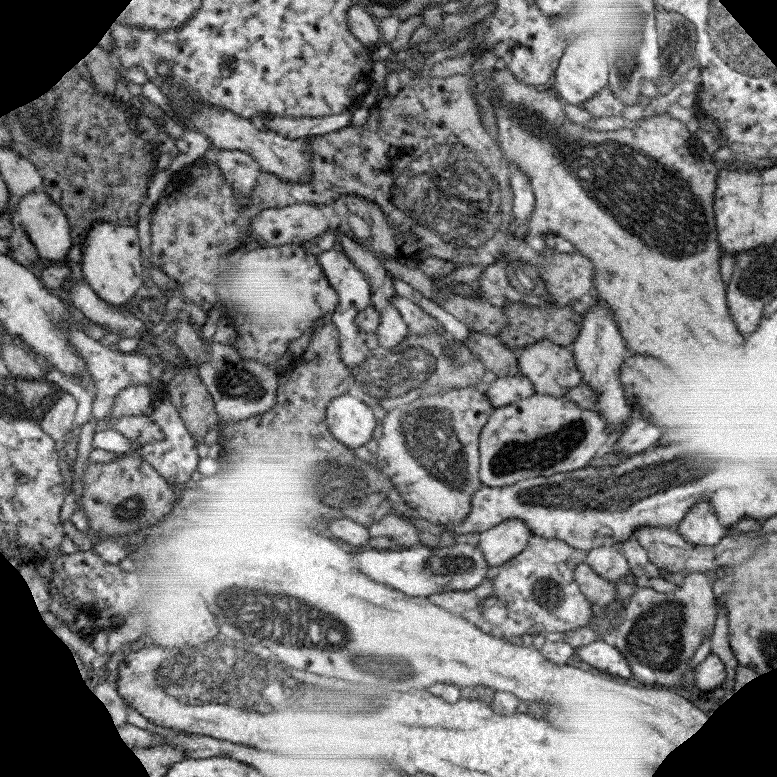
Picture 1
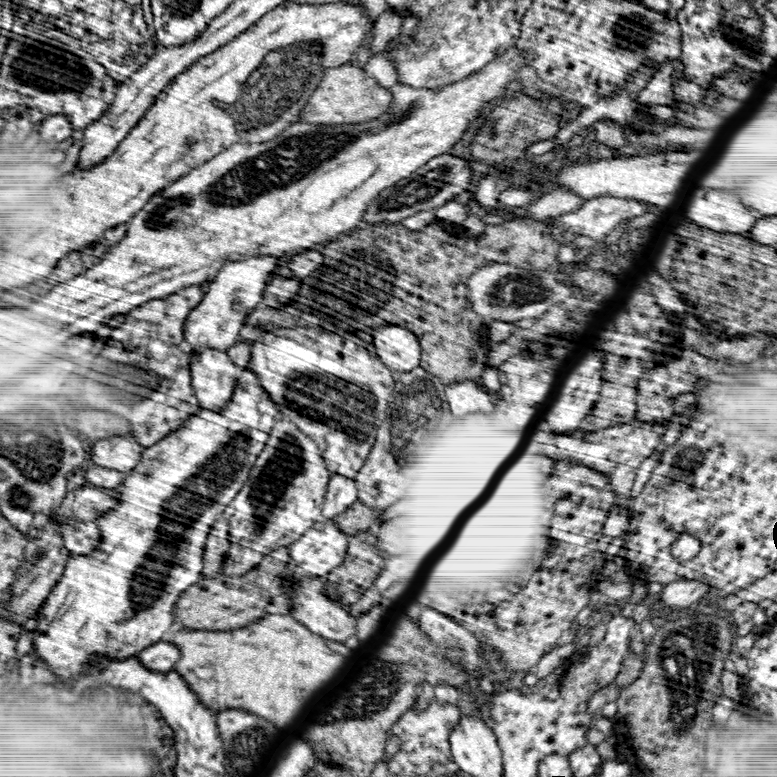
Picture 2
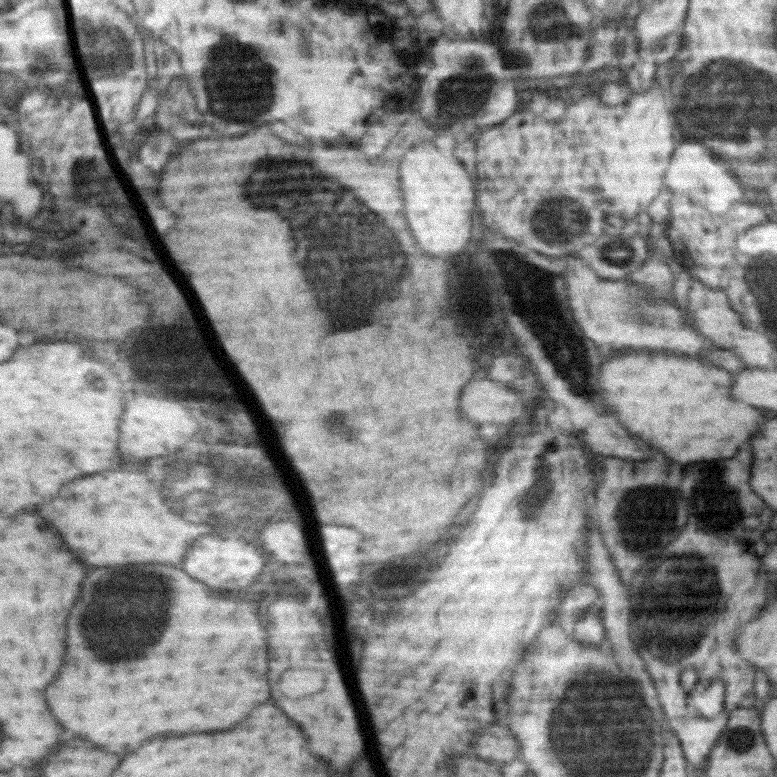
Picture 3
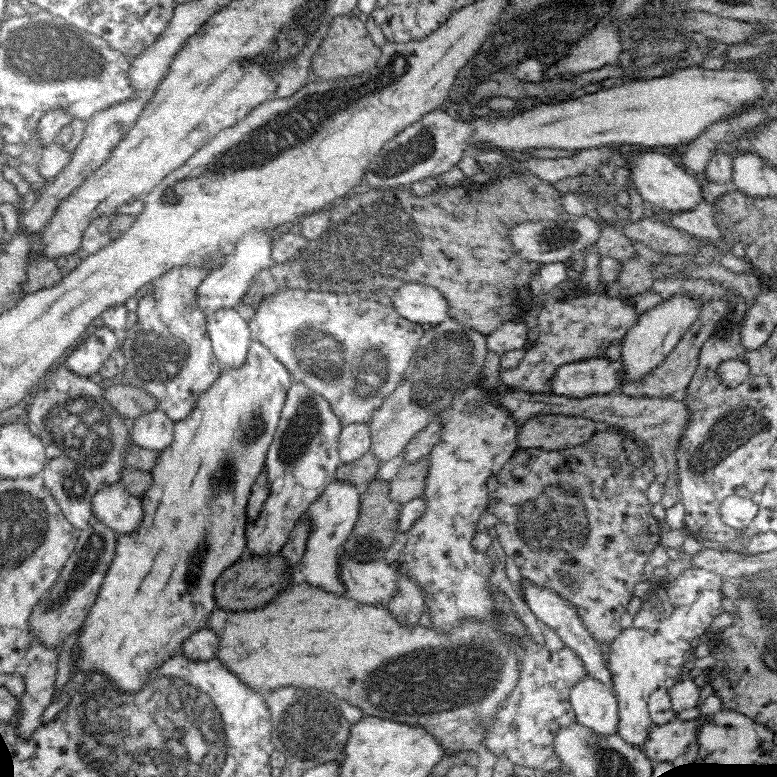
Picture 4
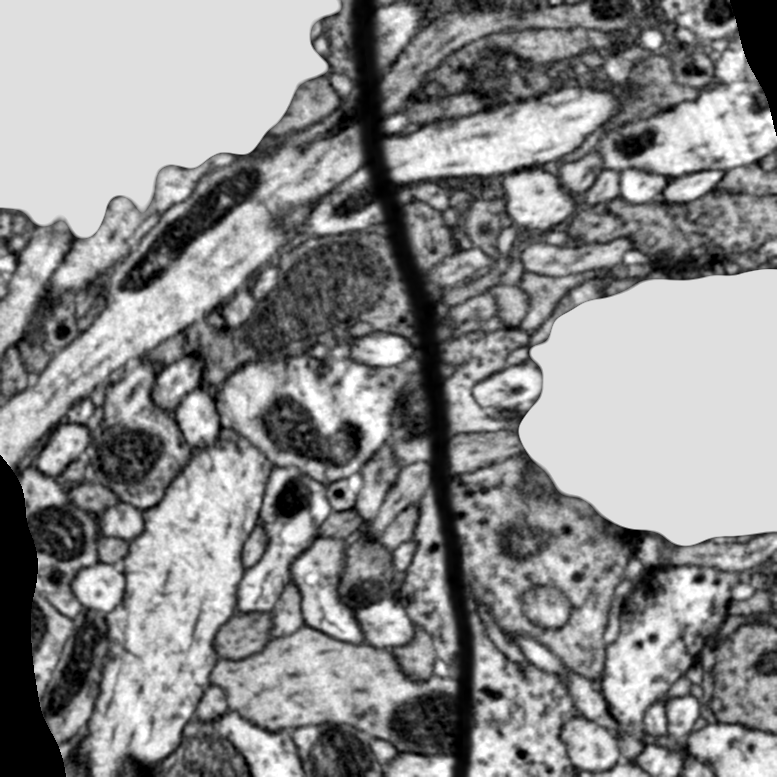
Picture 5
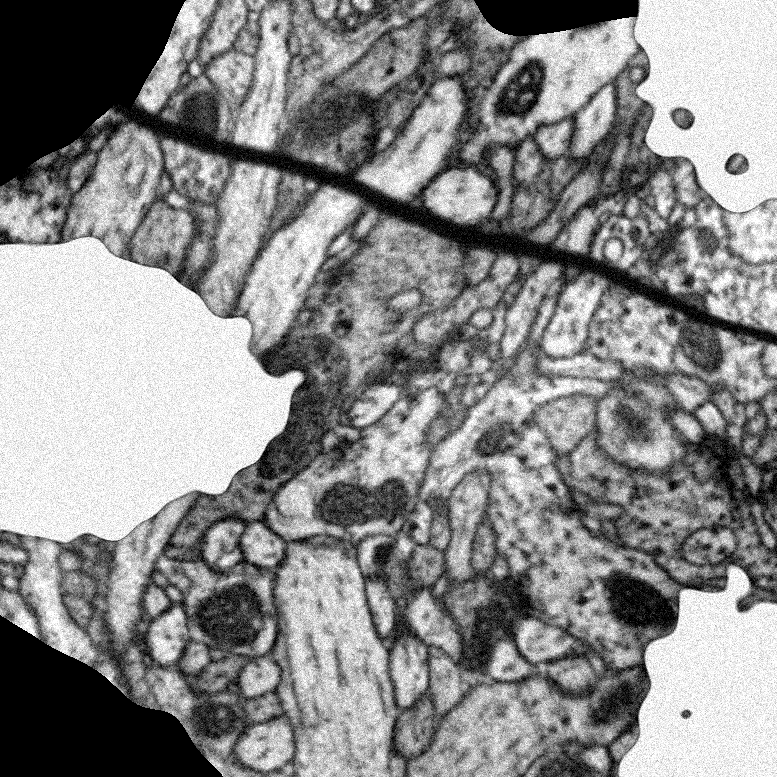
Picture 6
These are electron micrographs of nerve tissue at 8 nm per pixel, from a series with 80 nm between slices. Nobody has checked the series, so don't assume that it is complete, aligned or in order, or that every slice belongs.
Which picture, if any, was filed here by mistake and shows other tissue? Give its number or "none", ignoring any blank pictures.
3

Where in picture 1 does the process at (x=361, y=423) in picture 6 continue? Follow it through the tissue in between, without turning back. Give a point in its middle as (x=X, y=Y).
(x=351, y=421)

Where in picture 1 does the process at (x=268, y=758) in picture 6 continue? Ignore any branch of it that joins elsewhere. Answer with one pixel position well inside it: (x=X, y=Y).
(x=699, y=526)

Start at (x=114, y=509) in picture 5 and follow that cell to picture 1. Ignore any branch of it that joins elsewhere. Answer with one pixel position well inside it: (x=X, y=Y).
(x=609, y=562)

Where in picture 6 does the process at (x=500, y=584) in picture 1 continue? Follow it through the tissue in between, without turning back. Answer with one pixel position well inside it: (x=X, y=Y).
(x=231, y=611)

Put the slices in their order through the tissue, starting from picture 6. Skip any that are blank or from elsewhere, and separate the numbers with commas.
6, 5, 4, 2, 1

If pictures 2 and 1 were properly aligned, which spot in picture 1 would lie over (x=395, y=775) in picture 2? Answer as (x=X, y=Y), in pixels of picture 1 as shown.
(x=666, y=101)

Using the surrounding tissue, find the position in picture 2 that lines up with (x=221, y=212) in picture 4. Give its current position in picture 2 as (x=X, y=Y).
(x=199, y=247)

